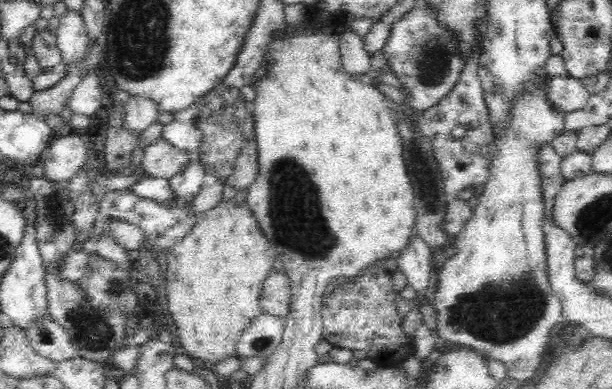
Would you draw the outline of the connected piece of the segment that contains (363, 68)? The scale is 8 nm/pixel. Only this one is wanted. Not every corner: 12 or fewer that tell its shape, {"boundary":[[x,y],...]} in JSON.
{"boundary":[[352,29],[337,33],[343,71],[370,72],[372,54]]}

